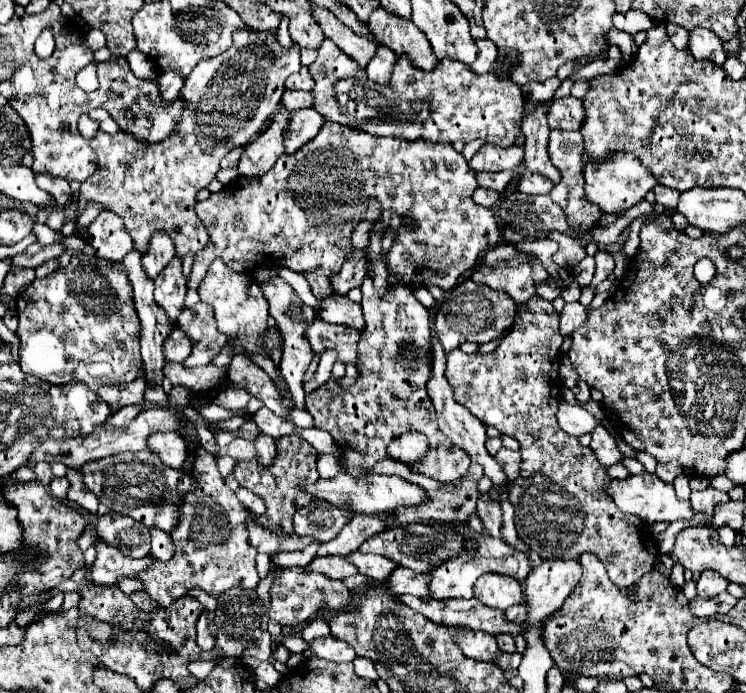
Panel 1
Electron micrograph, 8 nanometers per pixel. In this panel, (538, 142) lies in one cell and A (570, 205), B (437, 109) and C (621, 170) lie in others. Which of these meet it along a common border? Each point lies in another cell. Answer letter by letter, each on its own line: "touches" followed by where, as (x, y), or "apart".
A: touches (550, 159)
B: touches (520, 125)
C: apart

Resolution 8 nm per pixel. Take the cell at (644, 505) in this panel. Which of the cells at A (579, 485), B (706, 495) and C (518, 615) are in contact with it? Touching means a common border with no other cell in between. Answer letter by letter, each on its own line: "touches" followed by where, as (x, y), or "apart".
A: touches (619, 508)
B: touches (693, 509)
C: apart

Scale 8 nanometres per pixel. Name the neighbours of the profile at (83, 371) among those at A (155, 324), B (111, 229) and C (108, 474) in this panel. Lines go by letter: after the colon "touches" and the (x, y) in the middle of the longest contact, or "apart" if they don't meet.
A: touches (136, 316)
B: touches (107, 259)
C: apart

